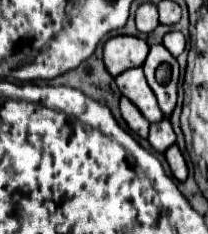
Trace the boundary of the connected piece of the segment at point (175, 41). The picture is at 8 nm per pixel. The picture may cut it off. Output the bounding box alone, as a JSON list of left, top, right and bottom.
[163,31,185,57]

